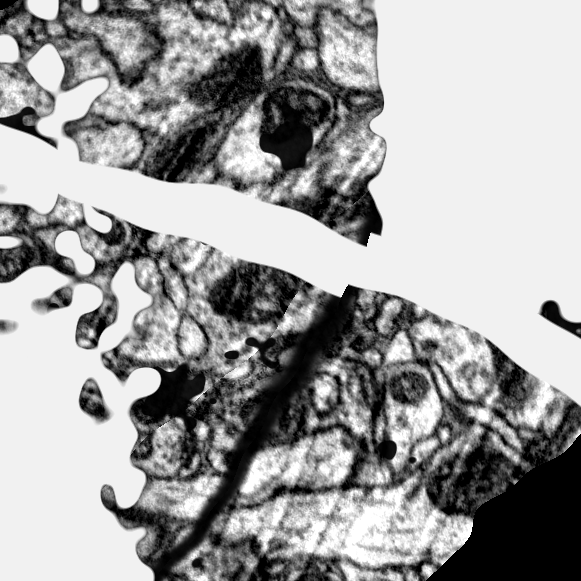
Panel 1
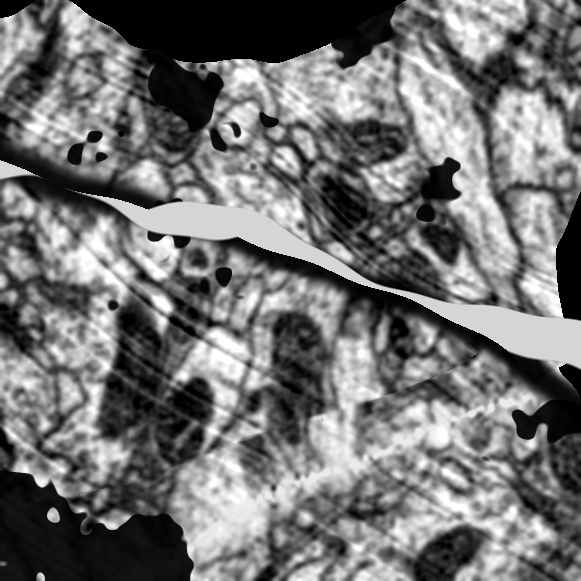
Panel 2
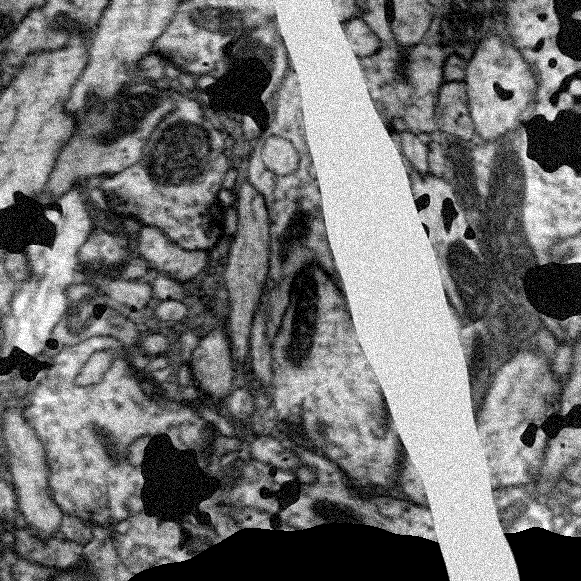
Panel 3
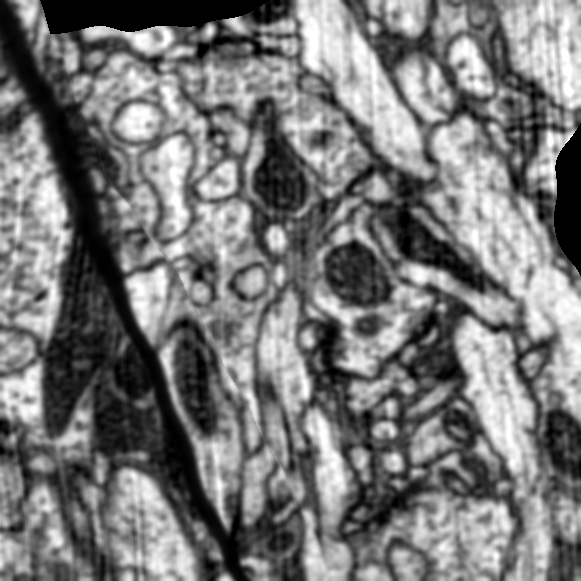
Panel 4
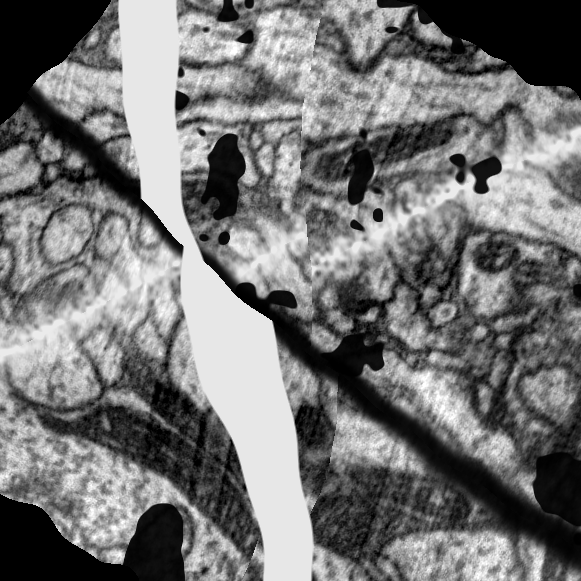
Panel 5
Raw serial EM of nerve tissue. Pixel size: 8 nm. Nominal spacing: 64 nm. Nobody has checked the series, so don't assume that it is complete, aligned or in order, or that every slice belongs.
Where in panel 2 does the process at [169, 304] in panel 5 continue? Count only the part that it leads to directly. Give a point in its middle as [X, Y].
[248, 297]

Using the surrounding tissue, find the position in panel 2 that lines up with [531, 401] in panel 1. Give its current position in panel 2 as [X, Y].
[529, 536]

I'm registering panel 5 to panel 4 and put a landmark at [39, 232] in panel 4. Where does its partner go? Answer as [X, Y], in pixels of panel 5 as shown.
[82, 459]

